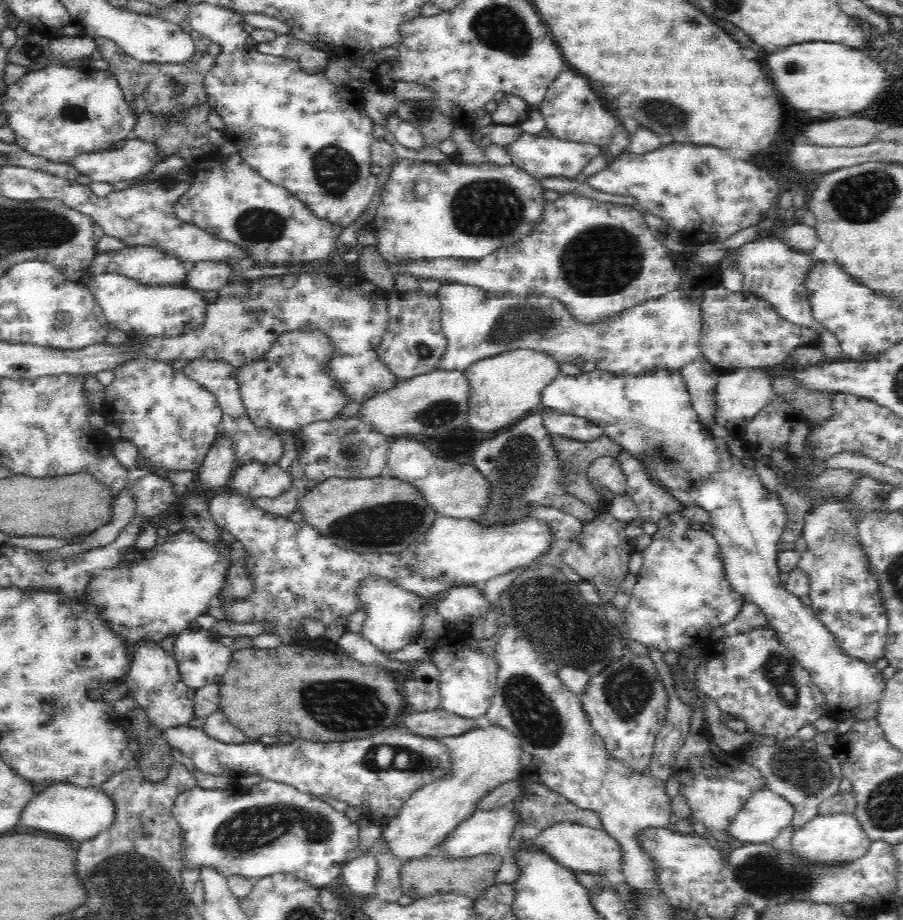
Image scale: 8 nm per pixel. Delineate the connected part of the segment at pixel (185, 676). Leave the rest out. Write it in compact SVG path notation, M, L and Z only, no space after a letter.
M192 627L183 628L176 637L174 648L170 651L176 659L176 664L179 670L180 680L190 689L196 690L206 686L207 684L216 684L224 676L224 673L229 667L233 650L228 646L217 641L215 633L210 632L204 628L192 629Z

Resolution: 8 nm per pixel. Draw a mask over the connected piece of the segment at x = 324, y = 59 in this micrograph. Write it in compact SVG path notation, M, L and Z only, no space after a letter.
M279 34L278 38L257 45L262 54L288 58L298 64L306 74L324 73L331 56L312 44L291 35Z

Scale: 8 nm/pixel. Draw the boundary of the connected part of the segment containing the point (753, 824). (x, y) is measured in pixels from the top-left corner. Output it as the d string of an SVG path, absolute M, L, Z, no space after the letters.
M766 788L752 794L729 830L744 845L770 845L781 831L791 826L794 816L792 803Z

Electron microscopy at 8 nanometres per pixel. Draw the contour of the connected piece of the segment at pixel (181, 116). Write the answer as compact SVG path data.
M187 18L178 27L180 32L186 36L187 41L194 42L194 46L196 46L196 54L190 60L186 60L184 64L147 64L126 56L116 43L100 44L100 38L97 37L94 40L97 51L108 62L108 71L119 84L124 100L136 119L144 112L151 112L156 119L160 119L166 124L182 125L186 119L186 112L190 108L208 103L204 80L210 69L216 66L217 61L217 58L208 54L211 41L192 30Z

